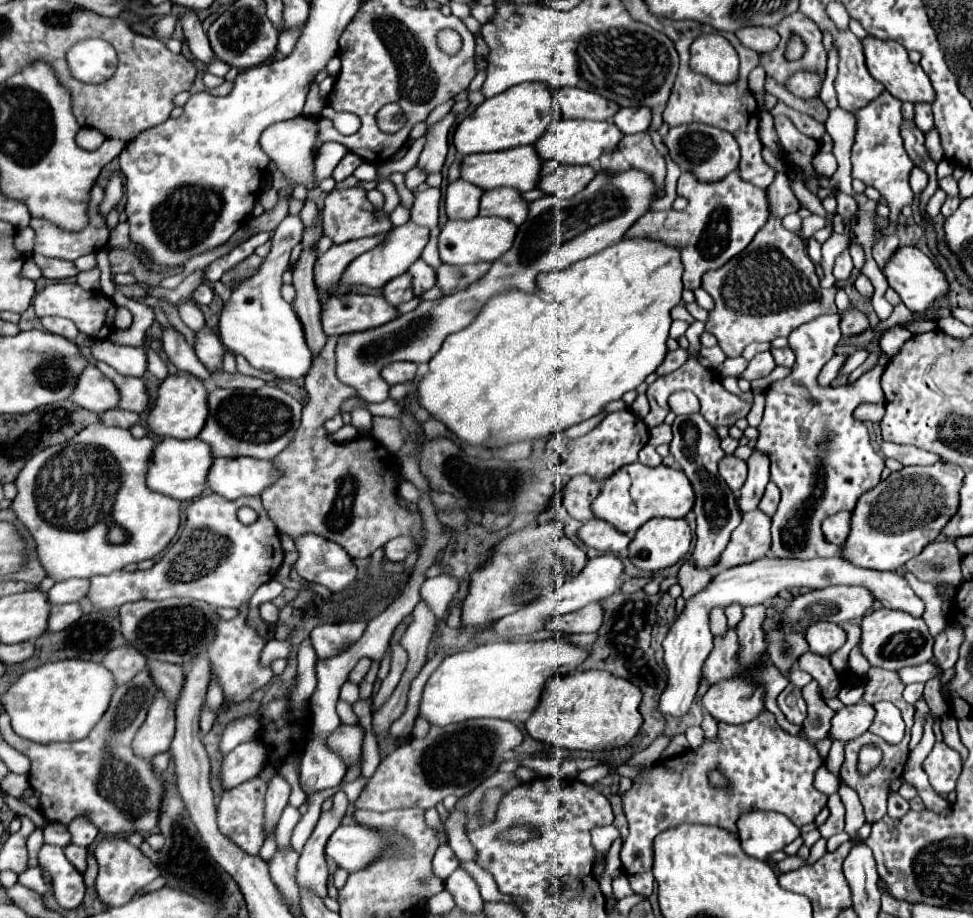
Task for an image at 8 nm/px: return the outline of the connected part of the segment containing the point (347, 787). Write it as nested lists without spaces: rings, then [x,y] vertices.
[[[359,776],[359,778],[355,779],[352,783],[341,784],[337,787],[333,787],[333,790],[335,790],[335,793],[339,789],[343,790],[346,795],[350,797],[350,802],[353,803],[359,797],[359,794],[366,786],[366,784],[367,780],[364,777]]]

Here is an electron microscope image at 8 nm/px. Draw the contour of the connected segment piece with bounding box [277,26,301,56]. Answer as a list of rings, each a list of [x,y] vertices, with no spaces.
[[[301,26],[295,28],[295,32],[281,32],[281,40],[277,44],[277,52],[281,52],[283,56],[291,54],[291,50],[295,46],[295,40],[299,38],[299,32],[301,32]]]

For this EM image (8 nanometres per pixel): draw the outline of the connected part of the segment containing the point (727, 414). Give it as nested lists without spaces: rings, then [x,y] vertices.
[[[693,322],[693,324],[689,326],[689,330],[685,332],[685,336],[687,336],[687,340],[689,340],[689,358],[687,358],[687,362],[685,362],[679,370],[671,372],[671,374],[667,374],[667,376],[659,376],[653,384],[649,384],[647,398],[649,398],[651,410],[649,410],[649,414],[645,416],[645,424],[647,424],[649,428],[663,424],[663,420],[665,420],[665,416],[667,416],[667,398],[669,398],[673,392],[677,392],[677,390],[691,390],[691,392],[699,398],[699,402],[701,402],[701,416],[703,416],[713,428],[717,428],[717,426],[733,426],[739,418],[745,418],[745,416],[749,414],[751,404],[749,404],[747,400],[739,398],[737,394],[727,392],[727,390],[721,386],[719,378],[717,378],[711,370],[703,368],[701,362],[697,360],[697,358],[699,358],[699,350],[701,350],[701,340],[699,340],[699,338],[701,338],[703,330],[705,330],[705,324],[703,324],[703,322]]]

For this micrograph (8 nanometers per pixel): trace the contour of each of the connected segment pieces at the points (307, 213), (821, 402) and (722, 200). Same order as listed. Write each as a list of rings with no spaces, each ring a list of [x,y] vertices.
[[[305,201],[304,206],[300,213],[300,218],[304,226],[309,227],[313,226],[317,220],[318,210],[316,204],[313,201]]]
[[[839,314],[819,316],[801,328],[795,328],[789,336],[789,346],[797,356],[793,372],[767,388],[765,414],[757,428],[757,448],[769,454],[771,482],[781,490],[779,508],[771,518],[771,552],[777,558],[807,560],[839,556],[839,546],[831,546],[823,540],[823,534],[819,532],[821,520],[843,510],[851,512],[859,496],[879,484],[879,476],[885,468],[883,458],[875,454],[871,446],[865,424],[853,416],[859,404],[877,404],[885,400],[881,388],[885,356],[881,354],[879,364],[852,385],[821,388],[817,384],[817,374],[833,356],[839,338]]]
[[[737,170],[725,176],[719,184],[699,184],[695,176],[681,174],[677,180],[677,194],[687,198],[689,204],[683,212],[647,212],[643,220],[635,222],[635,228],[627,236],[649,236],[659,238],[665,244],[679,246],[681,260],[685,264],[683,286],[689,290],[701,288],[701,276],[709,270],[725,266],[733,256],[743,252],[753,240],[755,232],[767,222],[769,216],[766,192],[739,180]]]

